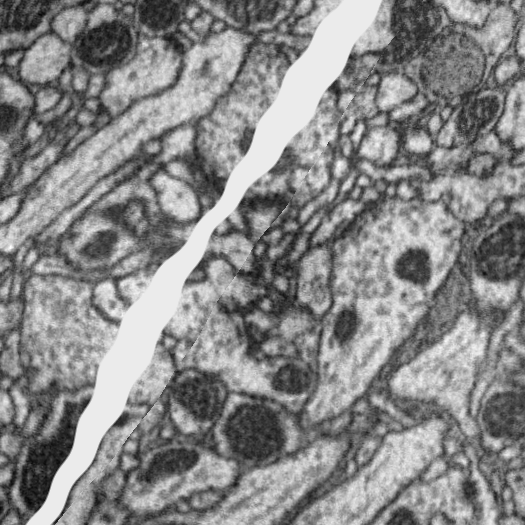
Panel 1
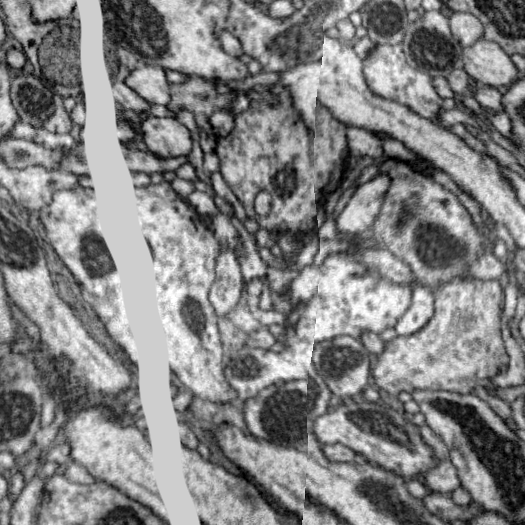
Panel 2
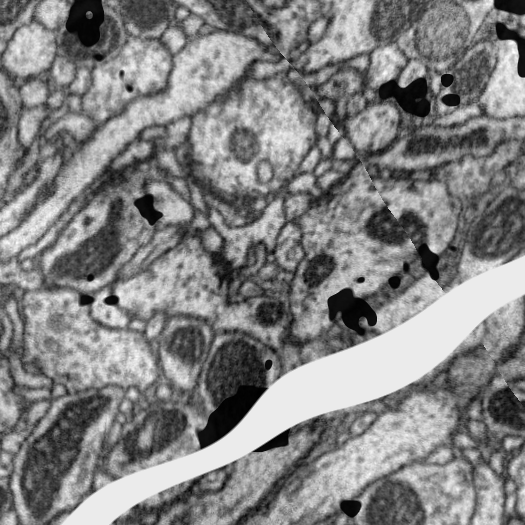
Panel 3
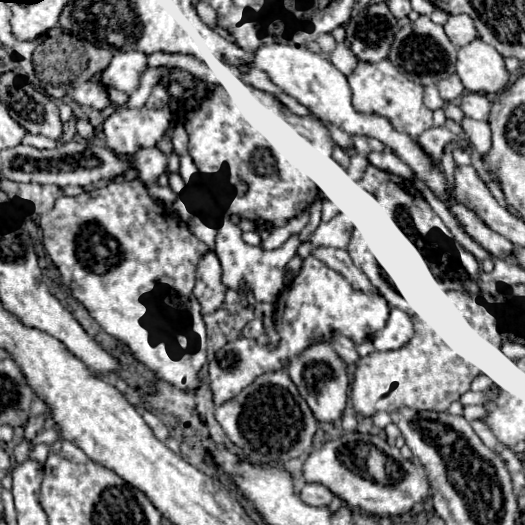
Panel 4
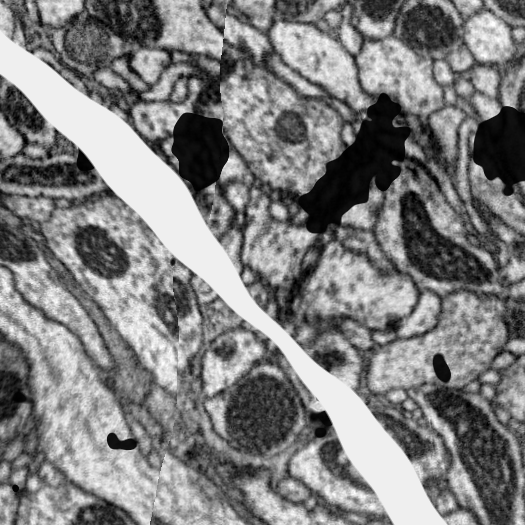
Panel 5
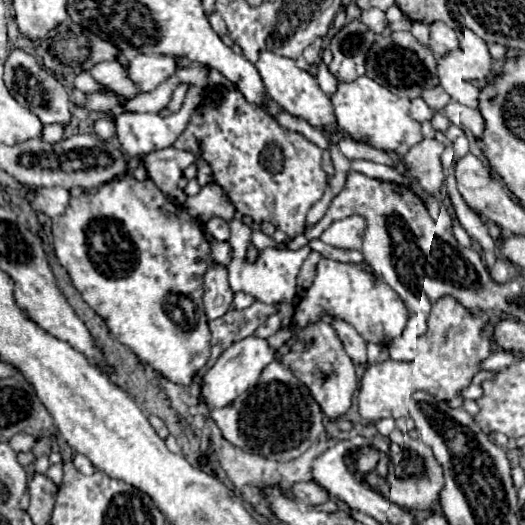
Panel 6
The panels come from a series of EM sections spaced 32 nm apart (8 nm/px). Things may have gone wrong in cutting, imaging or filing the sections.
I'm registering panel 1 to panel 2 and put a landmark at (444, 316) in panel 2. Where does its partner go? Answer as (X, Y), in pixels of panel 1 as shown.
(81, 304)

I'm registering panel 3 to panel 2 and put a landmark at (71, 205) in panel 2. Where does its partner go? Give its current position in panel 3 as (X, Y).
(428, 196)

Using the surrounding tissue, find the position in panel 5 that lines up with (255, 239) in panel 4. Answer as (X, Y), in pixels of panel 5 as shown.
(282, 212)

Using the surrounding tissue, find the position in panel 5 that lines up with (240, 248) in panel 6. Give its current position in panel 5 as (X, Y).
(256, 218)

